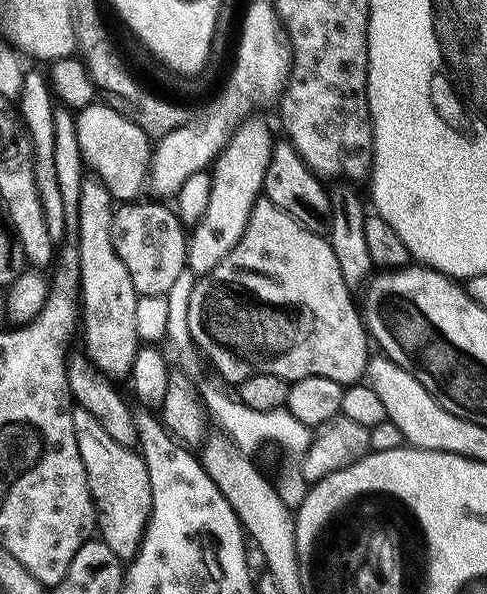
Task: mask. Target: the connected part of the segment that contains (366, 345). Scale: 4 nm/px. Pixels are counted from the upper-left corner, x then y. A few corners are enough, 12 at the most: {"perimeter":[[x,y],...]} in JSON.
{"perimeter":[[261,198],[187,326],[233,386],[342,386],[371,337],[328,239]]}

